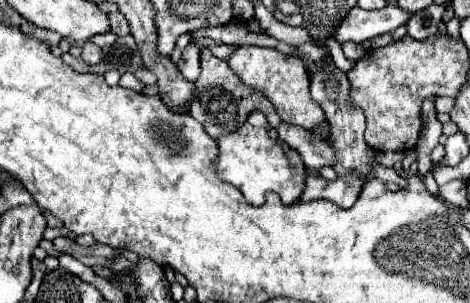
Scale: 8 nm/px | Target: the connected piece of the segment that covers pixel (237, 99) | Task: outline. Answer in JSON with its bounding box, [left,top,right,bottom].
[189,48,281,140]

